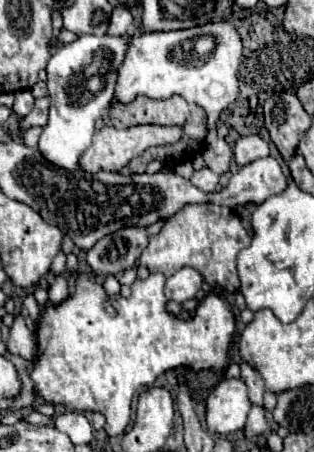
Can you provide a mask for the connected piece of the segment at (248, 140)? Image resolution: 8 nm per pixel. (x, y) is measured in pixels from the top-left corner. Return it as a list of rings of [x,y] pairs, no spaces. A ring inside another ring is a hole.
[[[242,136],[236,140],[234,158],[238,166],[246,166],[258,158],[268,156],[268,144],[258,136]]]

